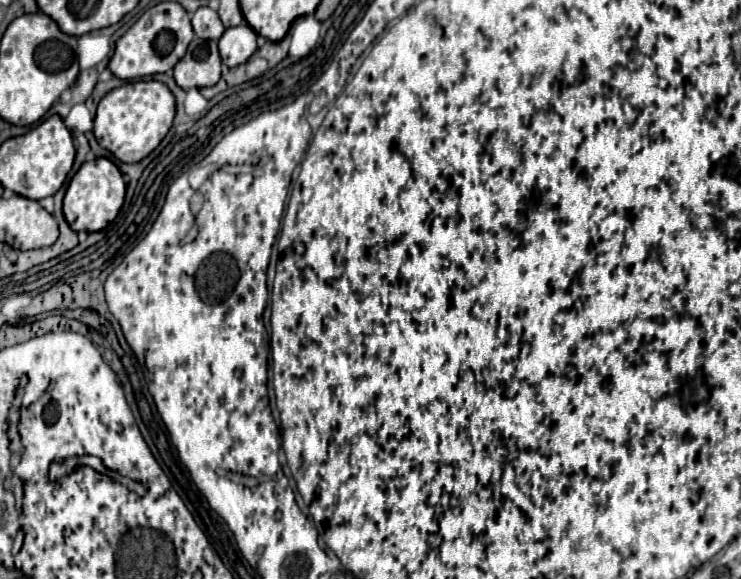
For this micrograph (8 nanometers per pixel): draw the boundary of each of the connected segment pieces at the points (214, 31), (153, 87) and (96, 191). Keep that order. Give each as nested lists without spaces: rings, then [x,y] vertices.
[[[200,7],[194,17],[192,17],[192,27],[194,27],[194,33],[200,37],[200,39],[220,39],[222,33],[226,31],[222,19],[218,17],[218,11],[210,9],[210,7]]]
[[[132,81],[112,89],[100,103],[94,117],[94,135],[122,163],[138,163],[148,157],[166,137],[176,115],[176,99],[160,81]]]
[[[98,157],[94,161],[86,161],[68,183],[64,197],[64,217],[74,231],[102,231],[116,219],[124,203],[124,195],[126,183],[120,169],[110,159]]]

